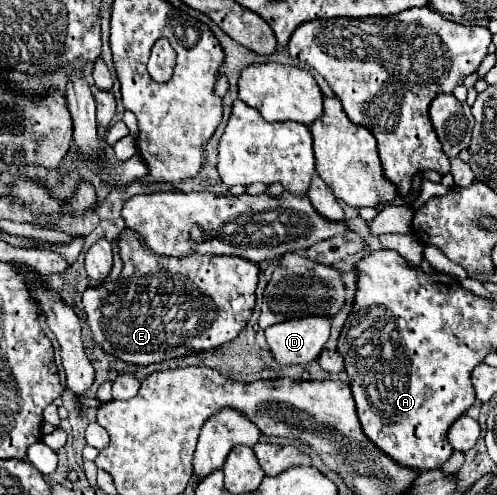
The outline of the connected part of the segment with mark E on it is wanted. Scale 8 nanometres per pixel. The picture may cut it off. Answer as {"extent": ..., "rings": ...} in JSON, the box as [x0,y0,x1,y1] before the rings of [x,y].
{"extent":[83,228,259,366],"rings":[[[123,228],[117,238],[123,270],[115,282],[99,288],[87,288],[83,292],[83,310],[93,332],[93,340],[111,356],[139,366],[173,360],[205,350],[219,348],[239,336],[251,318],[255,306],[255,288],[259,278],[259,266],[249,260],[235,260],[235,256],[207,256],[191,254],[183,258],[159,256],[151,252],[139,234],[131,228]]]}

